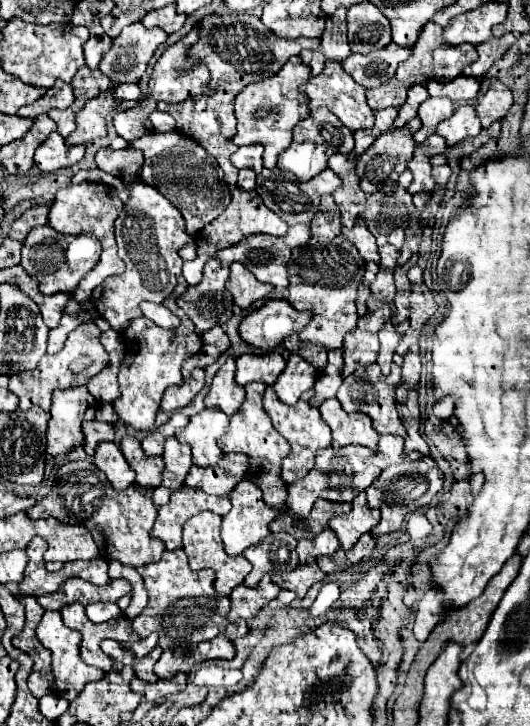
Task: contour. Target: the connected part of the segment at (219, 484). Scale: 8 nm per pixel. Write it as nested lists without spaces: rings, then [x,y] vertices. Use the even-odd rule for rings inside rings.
[[[224,453],[216,466],[192,466],[186,486],[204,490],[206,494],[228,496],[244,474],[248,474],[248,458],[243,453]]]

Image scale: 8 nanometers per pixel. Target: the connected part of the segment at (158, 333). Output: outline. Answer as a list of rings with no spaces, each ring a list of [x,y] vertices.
[[[178,286],[166,300],[164,306],[168,310],[172,310],[178,318],[180,318],[180,326],[166,330],[166,328],[158,328],[152,320],[148,318],[136,318],[132,320],[130,328],[122,334],[124,344],[126,344],[126,356],[122,360],[120,366],[120,388],[122,388],[122,396],[114,402],[114,410],[120,416],[120,420],[124,424],[130,424],[138,430],[148,430],[154,426],[154,418],[156,412],[160,408],[160,398],[164,394],[164,390],[172,384],[180,384],[182,382],[182,362],[186,362],[188,358],[192,358],[200,346],[202,346],[202,338],[194,332],[194,324],[192,320],[184,314],[184,310],[176,304],[178,296],[184,292],[184,286]]]

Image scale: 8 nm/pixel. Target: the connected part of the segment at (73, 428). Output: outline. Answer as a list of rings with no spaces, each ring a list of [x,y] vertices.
[[[86,386],[56,390],[52,394],[50,422],[48,422],[48,444],[50,456],[60,456],[84,444],[82,422],[88,418],[88,410],[96,410],[98,402],[92,398]]]

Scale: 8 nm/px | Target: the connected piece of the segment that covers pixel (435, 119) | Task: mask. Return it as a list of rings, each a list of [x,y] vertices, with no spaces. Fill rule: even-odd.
[[[428,98],[418,108],[418,118],[422,120],[422,128],[414,134],[414,140],[422,144],[428,136],[436,132],[436,126],[454,114],[454,102],[450,98]]]

